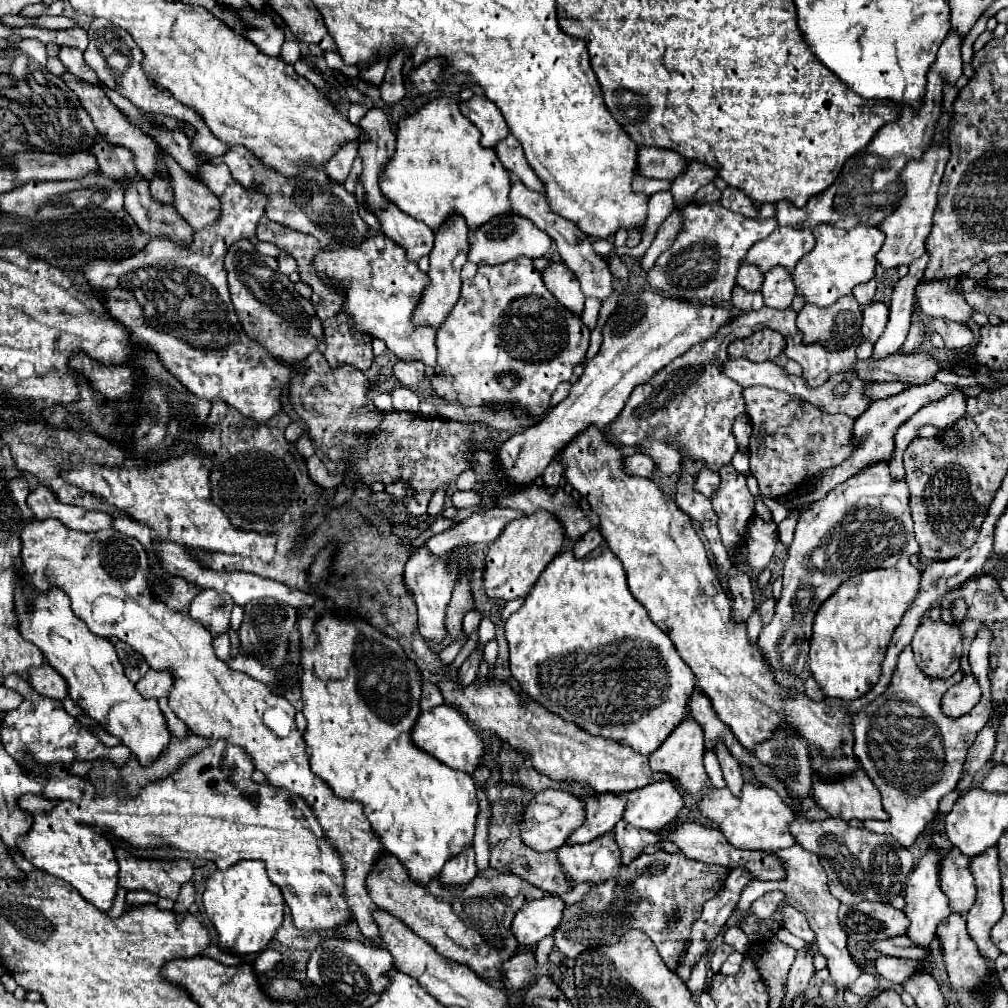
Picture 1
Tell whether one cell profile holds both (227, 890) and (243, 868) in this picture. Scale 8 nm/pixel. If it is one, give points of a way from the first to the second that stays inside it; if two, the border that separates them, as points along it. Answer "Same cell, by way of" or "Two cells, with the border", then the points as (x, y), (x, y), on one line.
Same cell, by way of (229, 891), (242, 883)

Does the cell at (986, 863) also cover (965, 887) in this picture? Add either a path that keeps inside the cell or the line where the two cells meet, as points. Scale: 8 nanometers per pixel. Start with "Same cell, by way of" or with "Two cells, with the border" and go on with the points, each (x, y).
Two cells, with the border (965, 916), (969, 913), (969, 910), (973, 907), (973, 904), (976, 900), (975, 881), (973, 875), (971, 874), (971, 871), (969, 870), (970, 859)

